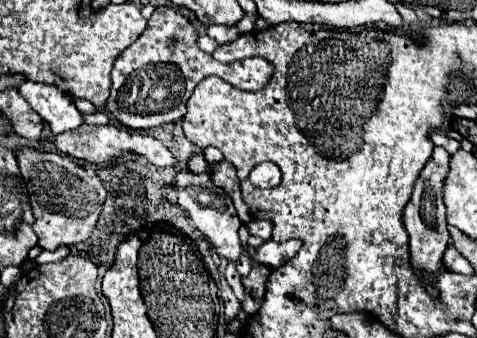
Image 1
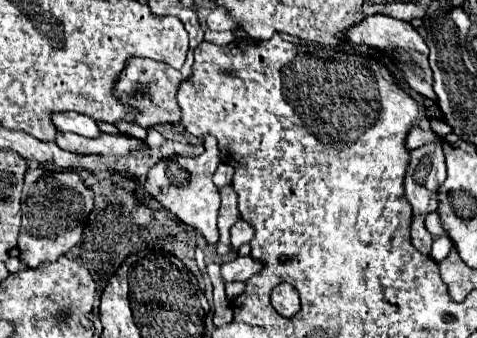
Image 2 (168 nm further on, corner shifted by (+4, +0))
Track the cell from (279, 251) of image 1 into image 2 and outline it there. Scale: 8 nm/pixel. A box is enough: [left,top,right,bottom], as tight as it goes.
[222,257,262,283]

